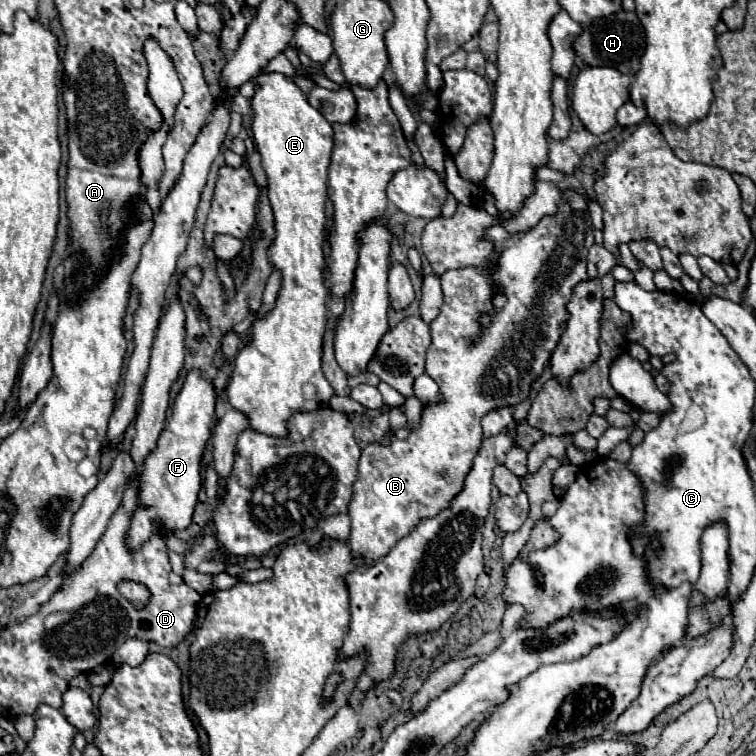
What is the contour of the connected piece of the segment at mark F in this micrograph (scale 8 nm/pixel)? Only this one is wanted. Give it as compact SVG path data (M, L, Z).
M189 371L183 389L175 399L167 429L161 433L157 449L145 459L139 475L139 501L145 509L139 509L131 521L127 533L127 545L131 549L139 549L141 543L151 537L153 523L159 523L161 533L185 529L191 523L197 493L201 489L201 457L211 437L211 425L215 421L215 403L217 393L213 381L201 375L201 371Z

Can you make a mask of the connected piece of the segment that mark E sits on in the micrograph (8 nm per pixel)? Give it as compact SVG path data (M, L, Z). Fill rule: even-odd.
M261 73L255 77L255 83L259 85L253 101L251 101L251 107L255 111L253 115L253 139L255 139L255 145L257 145L257 151L261 153L261 165L263 165L263 171L267 173L267 189L269 189L269 201L271 201L271 207L273 207L273 215L275 215L275 239L273 243L269 245L267 249L267 255L269 255L269 261L271 265L281 273L281 287L279 287L279 293L277 293L277 299L275 299L275 307L263 315L261 319L257 319L253 325L251 325L251 335L249 335L249 341L247 345L237 353L235 357L235 367L233 367L233 373L231 373L231 383L227 387L227 399L231 403L231 407L235 407L237 411L241 411L247 421L249 421L249 427L253 431L261 431L265 435L273 435L273 437L281 437L281 435L287 435L287 419L295 413L305 413L305 411L315 411L315 409L321 409L329 403L329 399L333 397L333 389L331 385L327 383L323 371L321 371L321 357L323 357L323 333L325 333L325 323L327 323L327 297L329 297L329 289L325 287L325 253L323 253L323 243L325 243L325 229L327 229L327 215L325 215L325 209L327 209L327 169L329 169L329 161L331 161L331 149L333 149L333 127L331 123L317 111L309 105L307 97L301 93L301 89L285 75L281 73Z

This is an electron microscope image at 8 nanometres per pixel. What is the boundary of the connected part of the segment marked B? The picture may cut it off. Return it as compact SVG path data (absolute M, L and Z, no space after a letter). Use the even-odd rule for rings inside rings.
M565 191L557 215L543 217L535 229L513 237L499 253L497 261L485 261L477 267L451 269L441 275L443 307L439 317L431 323L433 343L427 351L425 363L425 373L439 385L441 401L423 407L421 421L407 439L401 441L393 437L389 447L379 443L363 447L359 475L347 507L351 519L351 535L347 543L355 559L371 559L371 563L377 563L399 539L409 535L421 519L441 513L461 493L465 475L471 471L473 459L483 441L483 415L493 409L523 403L531 393L533 381L549 363L553 347L557 347L561 331L565 331L565 323L569 319L565 303L569 303L573 287L587 279L587 251L593 243L595 239L587 199L579 197L575 191ZM497 293L505 293L507 297L501 311L495 311L491 303ZM485 313L491 315L493 321L487 327L479 327L479 315Z

